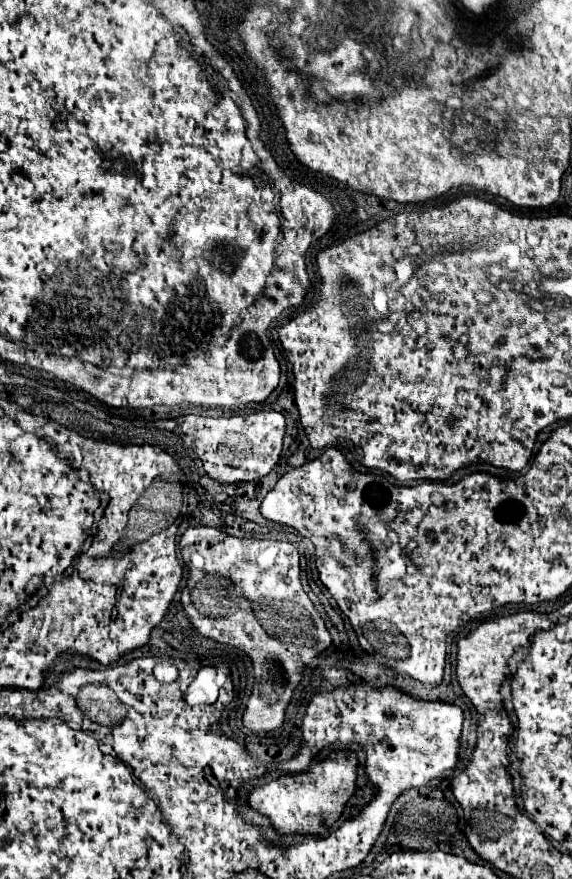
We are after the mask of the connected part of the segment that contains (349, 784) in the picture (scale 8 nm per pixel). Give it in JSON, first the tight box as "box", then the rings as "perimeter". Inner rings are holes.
{"box":[247,753,355,833],"perimeter":[[[333,753],[329,759],[311,765],[301,775],[283,775],[249,793],[247,803],[259,813],[271,817],[281,833],[325,833],[343,813],[345,803],[355,791],[355,755]]]}

